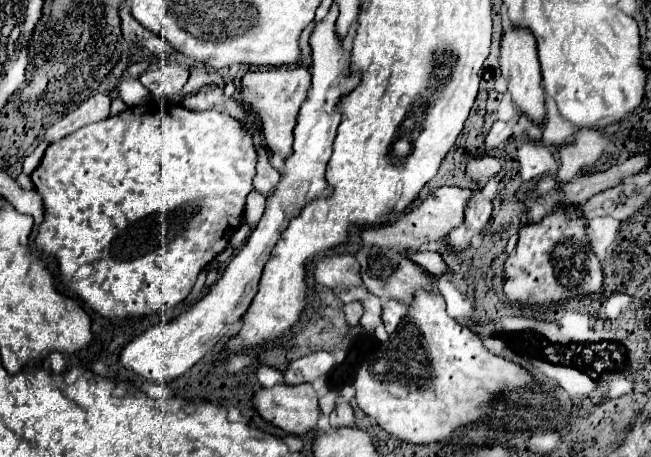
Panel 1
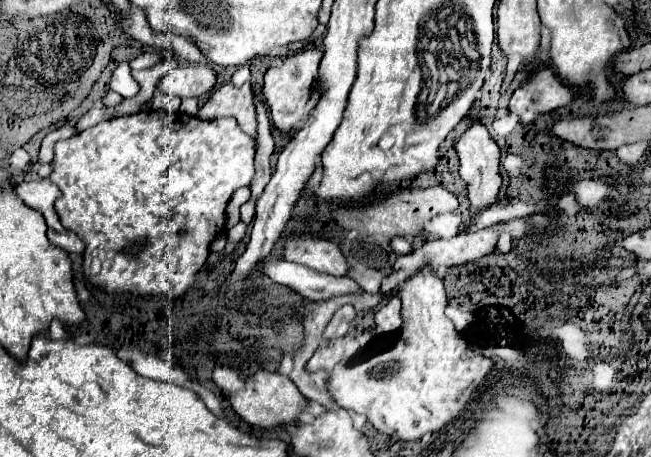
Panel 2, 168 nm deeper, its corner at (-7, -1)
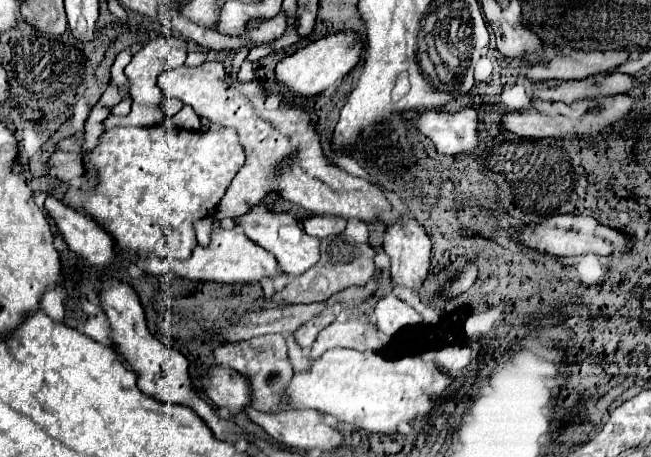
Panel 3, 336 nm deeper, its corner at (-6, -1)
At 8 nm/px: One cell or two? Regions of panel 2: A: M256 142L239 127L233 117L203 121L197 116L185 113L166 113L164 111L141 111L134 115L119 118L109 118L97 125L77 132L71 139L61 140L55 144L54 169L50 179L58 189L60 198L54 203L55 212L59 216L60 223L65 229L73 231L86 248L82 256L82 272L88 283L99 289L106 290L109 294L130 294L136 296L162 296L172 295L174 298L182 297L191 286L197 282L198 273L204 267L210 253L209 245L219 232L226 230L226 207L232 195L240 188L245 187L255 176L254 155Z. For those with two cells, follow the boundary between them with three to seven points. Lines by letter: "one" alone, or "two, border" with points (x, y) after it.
A: one

